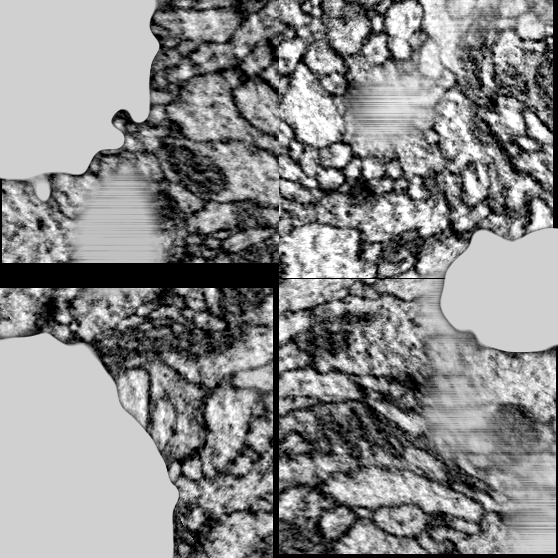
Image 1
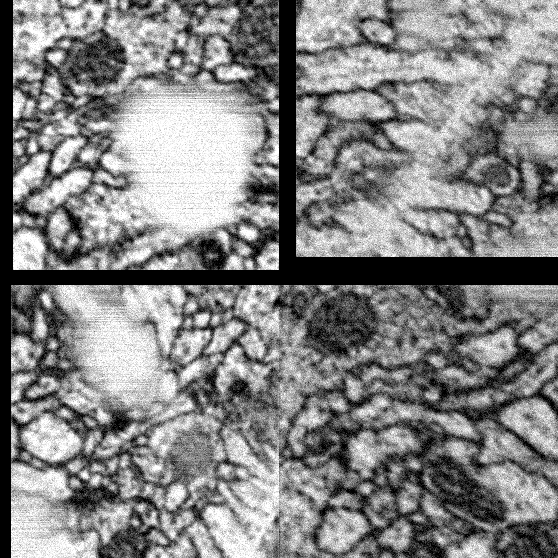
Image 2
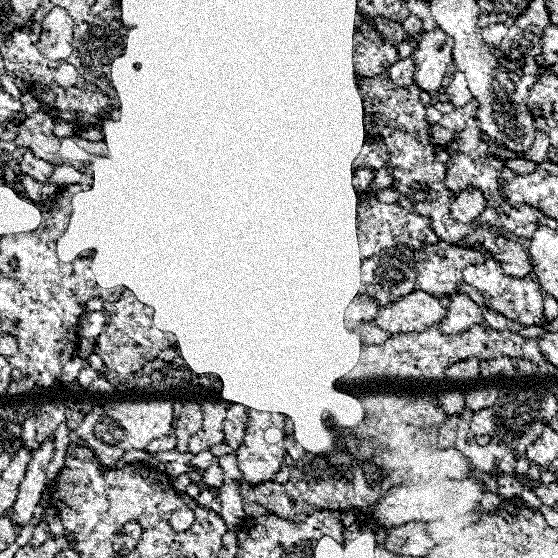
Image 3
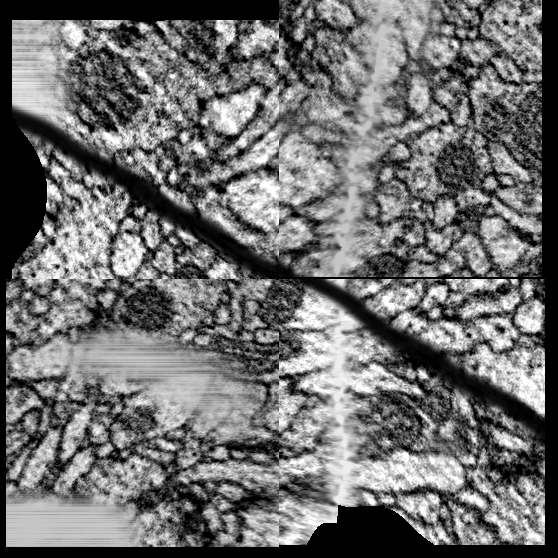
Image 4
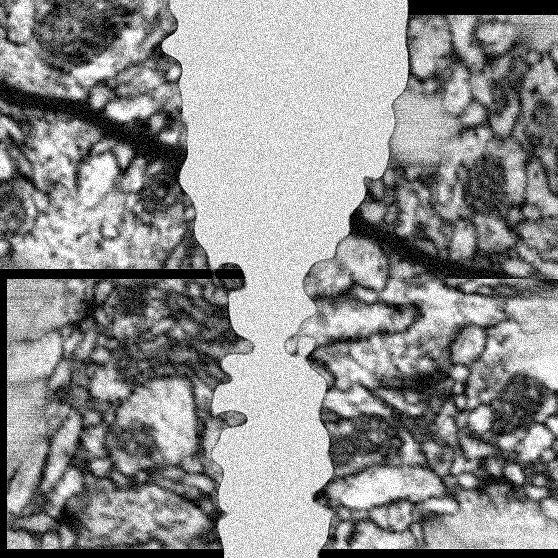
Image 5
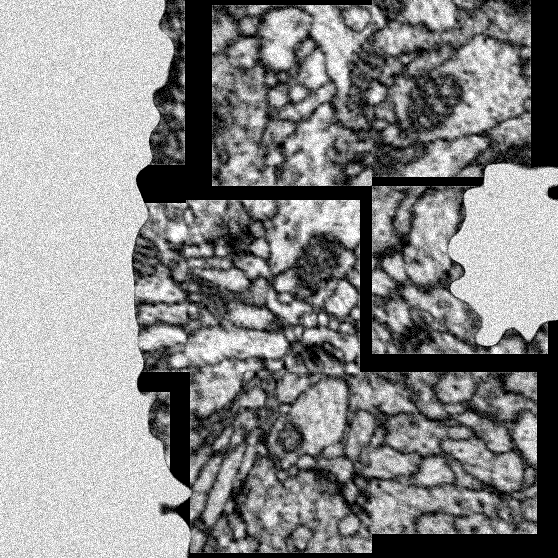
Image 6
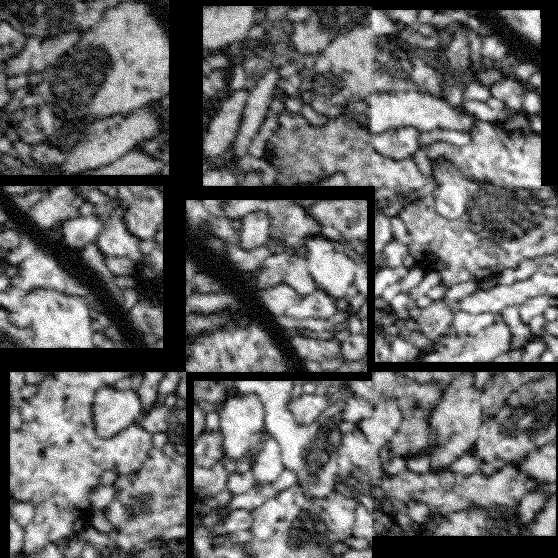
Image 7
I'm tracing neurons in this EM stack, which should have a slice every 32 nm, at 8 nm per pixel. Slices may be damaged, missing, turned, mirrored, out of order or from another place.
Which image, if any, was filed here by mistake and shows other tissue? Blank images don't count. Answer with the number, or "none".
none

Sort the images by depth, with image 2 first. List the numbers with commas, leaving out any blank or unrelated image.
2, 4, 5, 7, 1, 6, 3

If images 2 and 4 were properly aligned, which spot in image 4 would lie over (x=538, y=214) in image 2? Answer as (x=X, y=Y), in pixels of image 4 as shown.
(x=509, y=492)

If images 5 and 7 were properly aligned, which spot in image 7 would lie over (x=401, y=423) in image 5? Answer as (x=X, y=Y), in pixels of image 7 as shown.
(x=413, y=45)

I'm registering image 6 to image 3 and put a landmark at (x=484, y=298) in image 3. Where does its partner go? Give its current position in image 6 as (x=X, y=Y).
(x=460, y=464)

